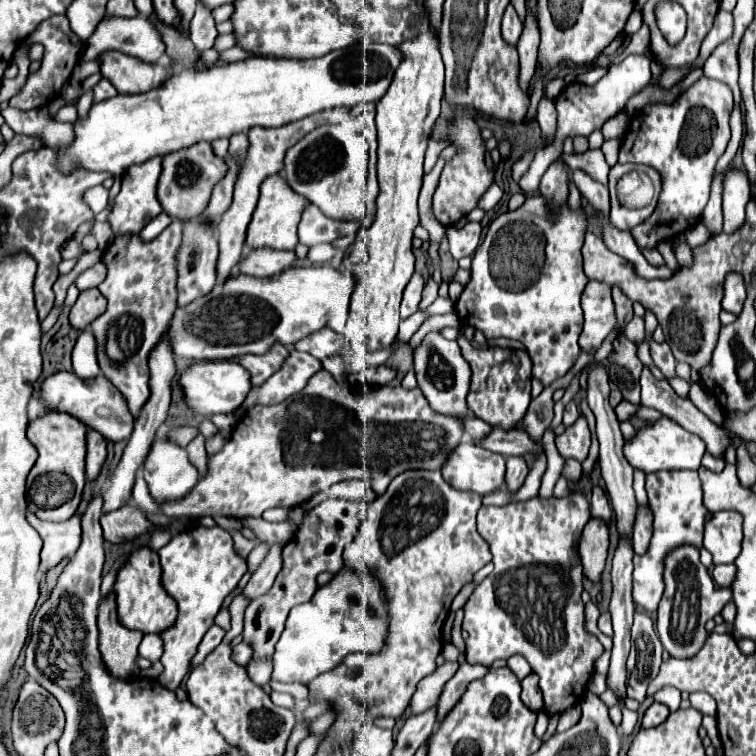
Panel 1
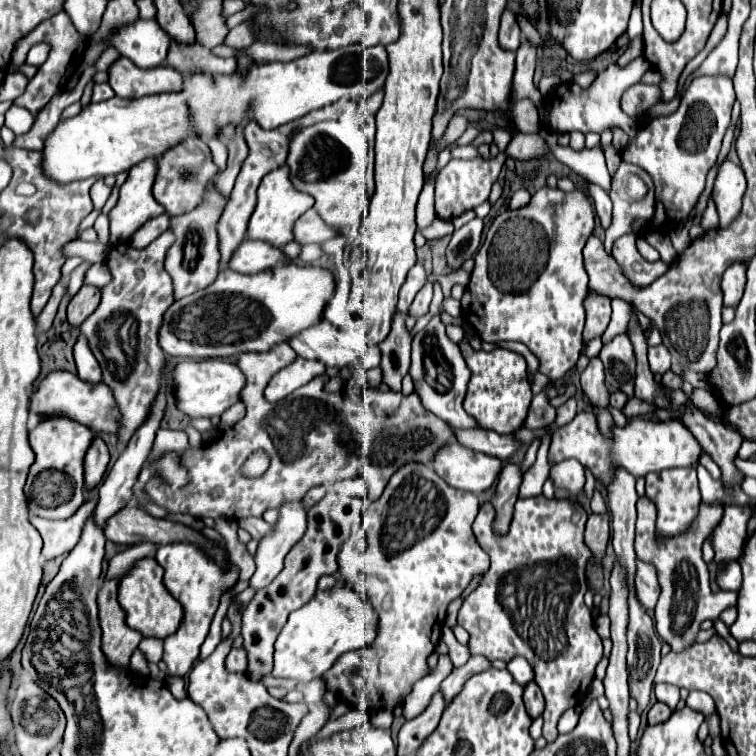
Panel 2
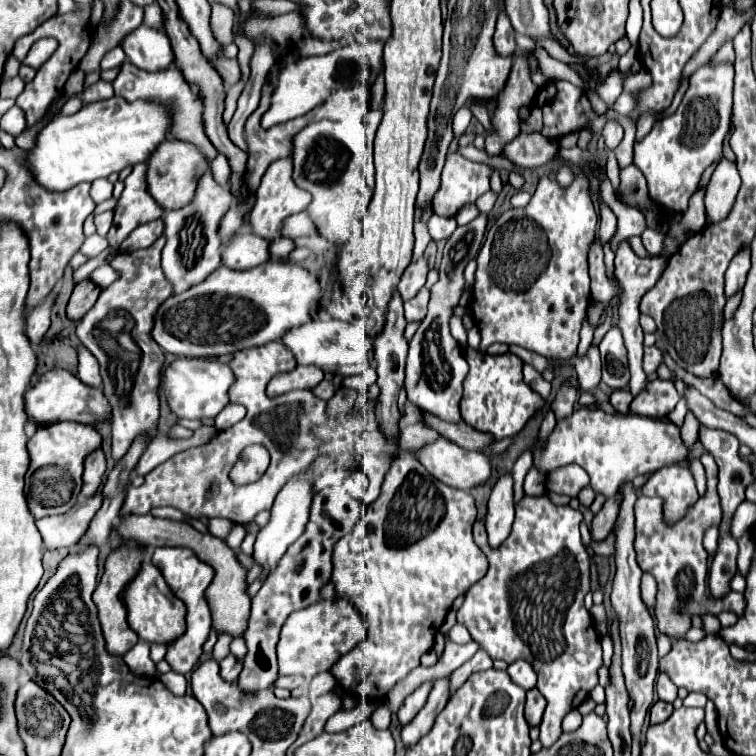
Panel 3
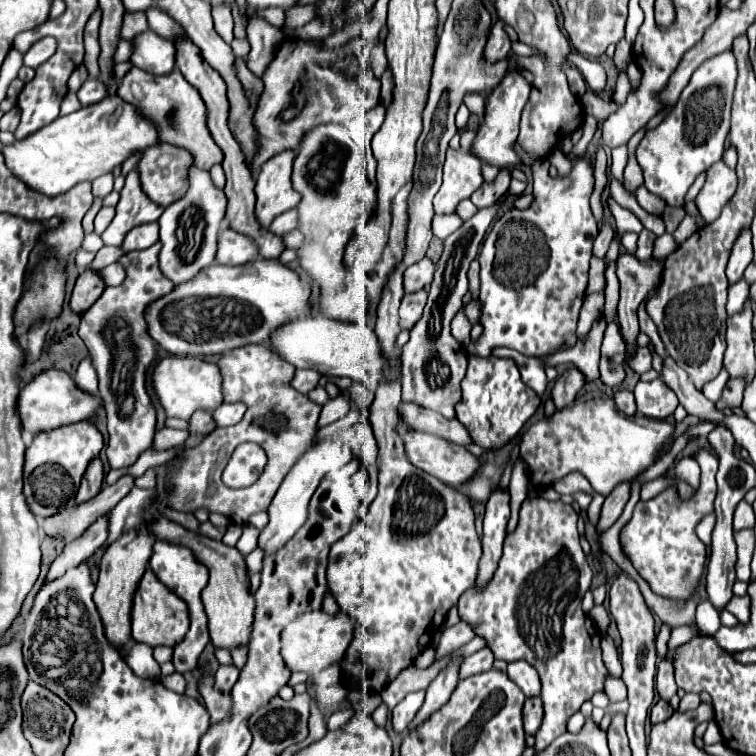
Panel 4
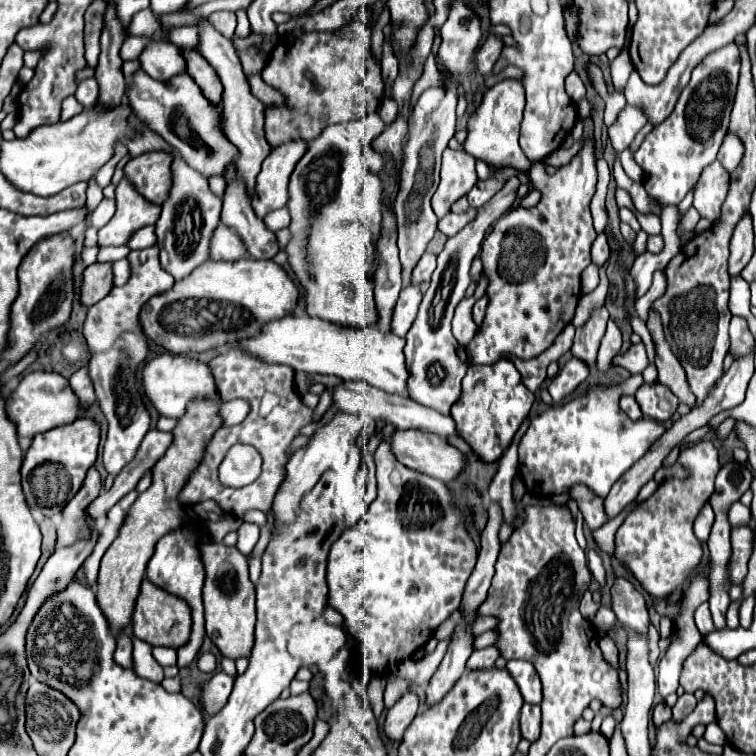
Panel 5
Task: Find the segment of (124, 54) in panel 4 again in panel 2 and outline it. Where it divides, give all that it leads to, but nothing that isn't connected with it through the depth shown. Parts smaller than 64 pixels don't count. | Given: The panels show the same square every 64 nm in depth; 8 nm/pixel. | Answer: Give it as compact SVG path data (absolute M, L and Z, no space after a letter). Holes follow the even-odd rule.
M108 48L108 50L98 58L98 62L96 62L96 70L108 70L108 66L112 66L112 62L114 62L116 58L120 58L120 52Z

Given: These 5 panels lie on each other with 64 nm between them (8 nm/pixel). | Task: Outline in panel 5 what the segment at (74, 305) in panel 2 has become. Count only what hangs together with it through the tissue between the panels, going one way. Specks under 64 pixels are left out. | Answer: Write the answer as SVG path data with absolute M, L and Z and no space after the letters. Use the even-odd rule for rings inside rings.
M94 262L84 270L84 286L82 286L82 302L86 306L94 306L114 288L114 274L110 262Z

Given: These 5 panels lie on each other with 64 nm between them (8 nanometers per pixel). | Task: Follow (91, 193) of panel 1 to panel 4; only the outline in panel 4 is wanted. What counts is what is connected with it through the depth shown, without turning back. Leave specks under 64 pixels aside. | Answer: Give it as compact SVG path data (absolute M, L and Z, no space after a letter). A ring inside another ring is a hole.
M102 174L100 180L92 182L92 192L100 198L104 198L108 192L112 192L112 182L114 182L114 174Z

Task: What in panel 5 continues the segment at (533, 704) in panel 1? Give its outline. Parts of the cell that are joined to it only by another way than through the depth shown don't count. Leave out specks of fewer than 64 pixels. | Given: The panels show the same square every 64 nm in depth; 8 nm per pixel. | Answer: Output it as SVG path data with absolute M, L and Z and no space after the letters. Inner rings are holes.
M524 704L520 712L520 732L528 742L536 742L540 736L540 706Z

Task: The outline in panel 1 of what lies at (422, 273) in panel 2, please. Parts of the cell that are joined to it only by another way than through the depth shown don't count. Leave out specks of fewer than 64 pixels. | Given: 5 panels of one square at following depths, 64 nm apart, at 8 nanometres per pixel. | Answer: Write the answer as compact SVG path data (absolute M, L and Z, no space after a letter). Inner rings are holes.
M414 272L408 286L404 288L404 296L402 296L402 304L400 304L400 318L402 320L418 310L422 288L424 288L424 278L422 278L420 272Z

